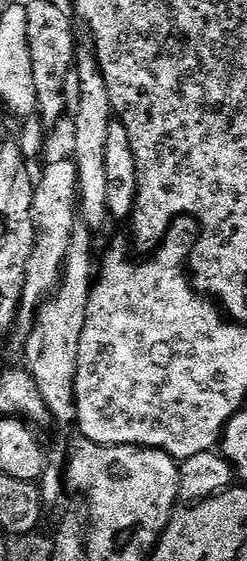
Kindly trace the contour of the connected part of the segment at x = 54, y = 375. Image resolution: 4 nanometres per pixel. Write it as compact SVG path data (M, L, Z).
M86 226L75 229L69 242L69 254L65 265L65 275L59 281L59 287L39 309L35 317L35 325L26 333L27 364L33 382L37 382L37 390L41 390L41 398L45 398L50 419L59 424L76 423L75 414L75 379L77 378L77 352L81 346L81 330L85 330L87 307L91 297L91 285L97 276L97 256L91 249L93 233Z

